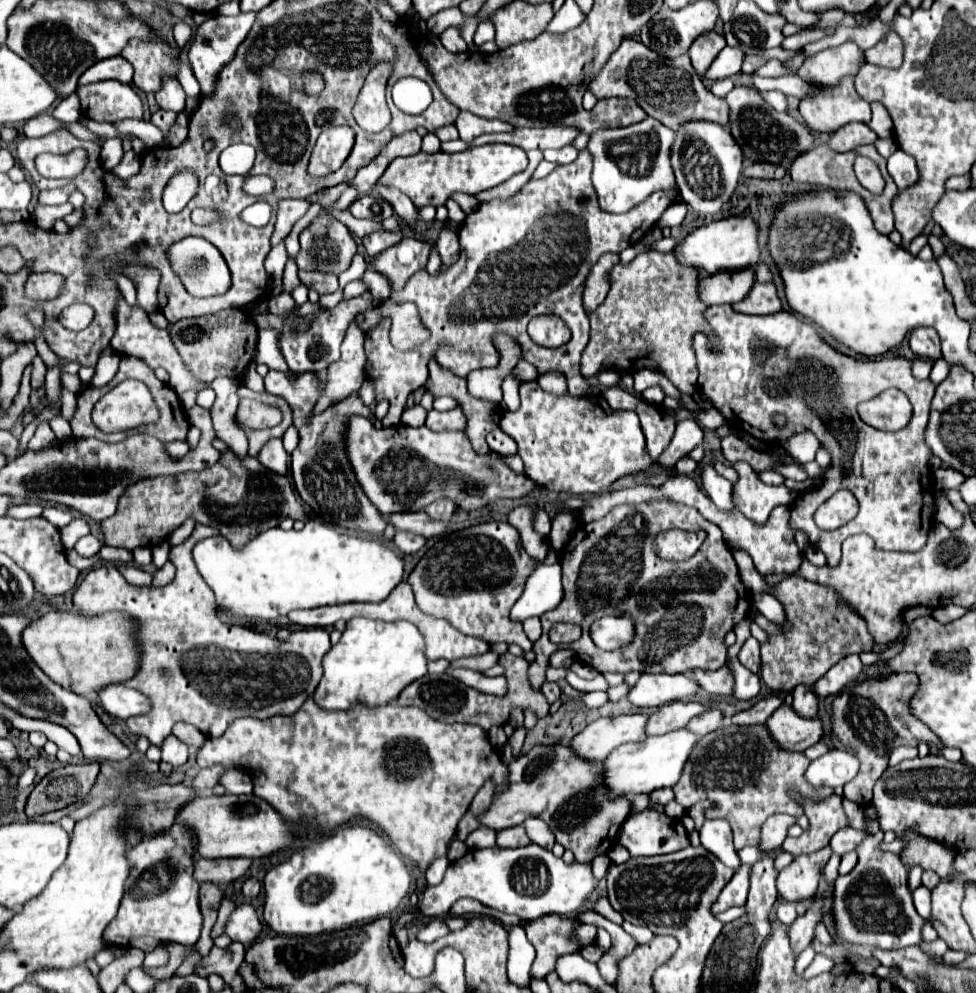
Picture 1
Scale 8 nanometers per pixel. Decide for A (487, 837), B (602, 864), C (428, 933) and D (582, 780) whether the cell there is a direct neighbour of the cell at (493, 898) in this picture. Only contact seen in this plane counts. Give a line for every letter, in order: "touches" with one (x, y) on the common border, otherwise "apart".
A: touches (482, 847)
B: touches (594, 874)
C: touches (435, 917)
D: touches (583, 861)

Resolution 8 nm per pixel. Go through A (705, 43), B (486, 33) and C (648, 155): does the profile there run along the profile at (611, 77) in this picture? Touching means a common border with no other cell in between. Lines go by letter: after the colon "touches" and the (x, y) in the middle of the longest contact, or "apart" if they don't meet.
A: touches (693, 67)
B: apart
C: touches (661, 123)

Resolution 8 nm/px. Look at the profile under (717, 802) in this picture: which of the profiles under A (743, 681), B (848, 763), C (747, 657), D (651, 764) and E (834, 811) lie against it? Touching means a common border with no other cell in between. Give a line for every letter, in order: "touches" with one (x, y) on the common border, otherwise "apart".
A: apart
B: touches (805, 777)
C: apart
D: touches (685, 763)
E: touches (814, 796)

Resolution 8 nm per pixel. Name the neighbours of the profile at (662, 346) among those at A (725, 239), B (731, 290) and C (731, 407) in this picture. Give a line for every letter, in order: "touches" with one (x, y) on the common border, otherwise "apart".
A: touches (686, 264)
B: touches (699, 293)
C: touches (709, 344)

